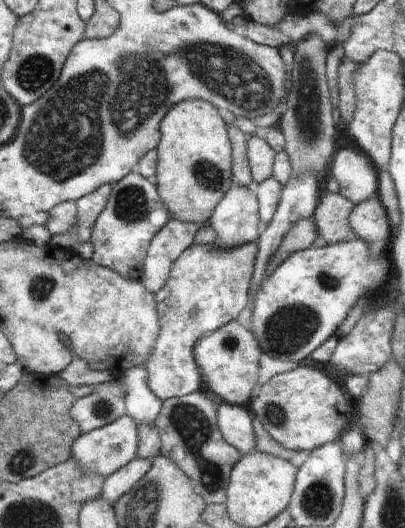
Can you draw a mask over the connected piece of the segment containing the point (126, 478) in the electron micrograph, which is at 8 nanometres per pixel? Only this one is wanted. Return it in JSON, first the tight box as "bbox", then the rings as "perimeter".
{"bbox":[101,457,154,505],"perimeter":[[[134,457],[126,466],[106,476],[101,486],[101,497],[104,497],[111,505],[125,495],[144,475],[150,470],[154,458],[145,459]]]}

